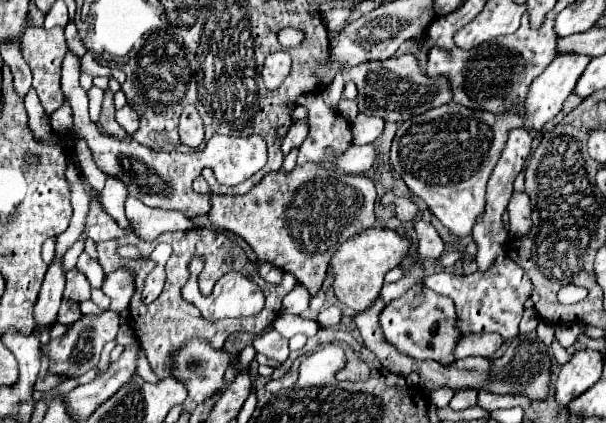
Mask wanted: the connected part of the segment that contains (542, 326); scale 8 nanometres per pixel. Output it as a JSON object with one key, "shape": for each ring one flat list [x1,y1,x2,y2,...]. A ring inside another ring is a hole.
{"shape":[[543,319,543,321,539,323,539,327,537,327,537,337,539,337,545,345,551,345,551,343,553,343,553,339,555,339,555,329,553,329,553,325,551,325,547,319]]}

